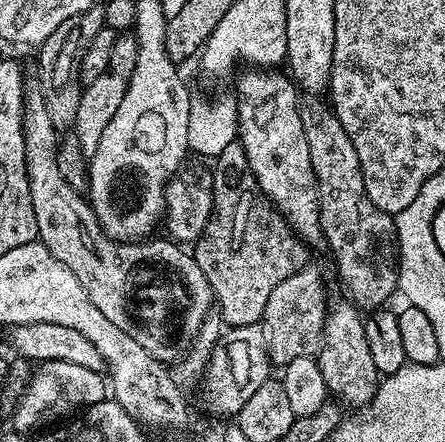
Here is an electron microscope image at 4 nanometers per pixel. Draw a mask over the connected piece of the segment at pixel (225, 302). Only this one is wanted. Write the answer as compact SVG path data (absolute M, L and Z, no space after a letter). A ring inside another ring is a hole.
M241 142L230 143L212 164L214 207L206 233L193 243L192 253L208 280L223 323L227 327L256 326L261 323L268 296L272 296L276 284L308 264L308 247L258 187Z

